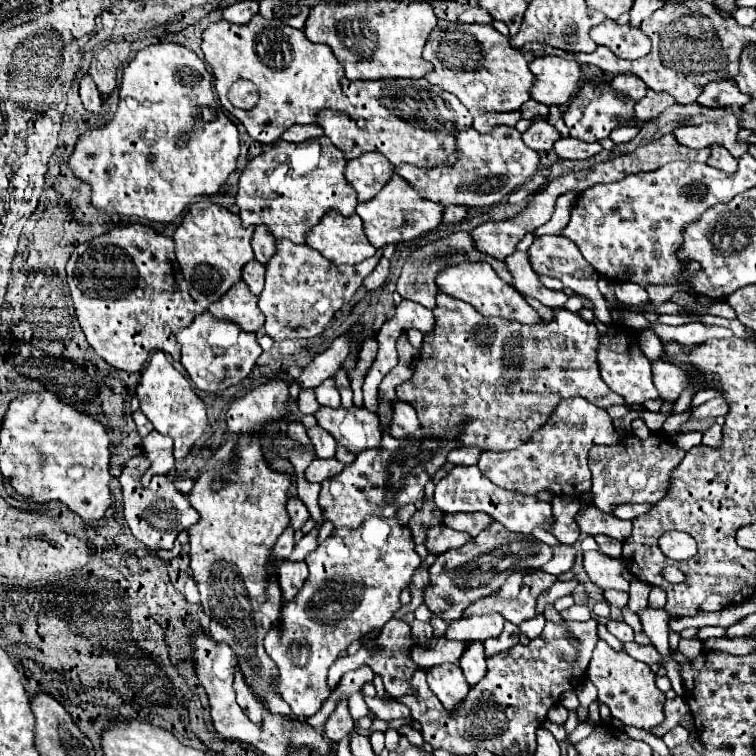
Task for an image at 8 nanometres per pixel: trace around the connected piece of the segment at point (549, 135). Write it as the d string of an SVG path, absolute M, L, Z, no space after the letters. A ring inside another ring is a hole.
M538 121L538 123L532 123L524 133L522 133L522 139L528 147L532 147L534 151L550 151L552 149L552 143L556 139L560 139L558 131L546 123L546 121Z

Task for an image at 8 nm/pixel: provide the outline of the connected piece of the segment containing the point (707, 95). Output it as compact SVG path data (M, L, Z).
M708 83L698 97L698 103L702 107L744 107L748 101L752 101L750 95L744 95L736 83Z

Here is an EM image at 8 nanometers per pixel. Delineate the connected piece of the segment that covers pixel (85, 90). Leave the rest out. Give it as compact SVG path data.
M88 73L80 81L80 99L82 99L86 111L96 113L96 115L100 113L100 109L102 109L102 97L100 97L100 91L96 89L94 79Z

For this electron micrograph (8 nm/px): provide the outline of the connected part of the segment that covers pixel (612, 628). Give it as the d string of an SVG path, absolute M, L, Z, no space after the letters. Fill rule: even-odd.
M608 619L608 621L606 621L606 627L608 627L608 631L610 631L616 639L620 639L620 641L632 641L632 639L634 639L634 631L632 631L632 627L626 625L624 621Z

